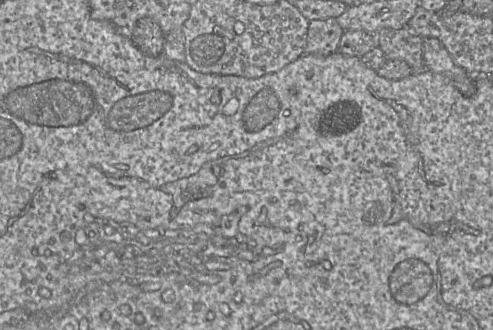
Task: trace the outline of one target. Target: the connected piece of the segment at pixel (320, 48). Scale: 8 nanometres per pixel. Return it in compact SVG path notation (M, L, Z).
M336 18L309 21L304 54L328 56L337 52L344 32Z

